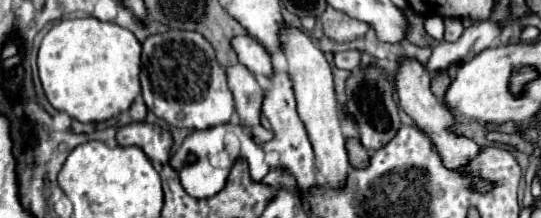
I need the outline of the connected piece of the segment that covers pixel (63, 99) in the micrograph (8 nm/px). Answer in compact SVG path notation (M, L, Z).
M96 17L62 19L42 39L38 49L40 81L50 105L82 123L106 121L128 111L140 95L142 47L134 33Z

